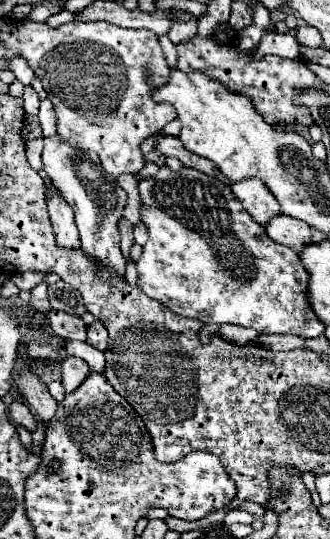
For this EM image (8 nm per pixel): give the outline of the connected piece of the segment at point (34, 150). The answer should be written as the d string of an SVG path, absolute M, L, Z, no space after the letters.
M35 139L35 141L27 141L25 143L25 155L27 155L27 163L33 165L35 171L41 171L41 149L43 149L43 139Z

